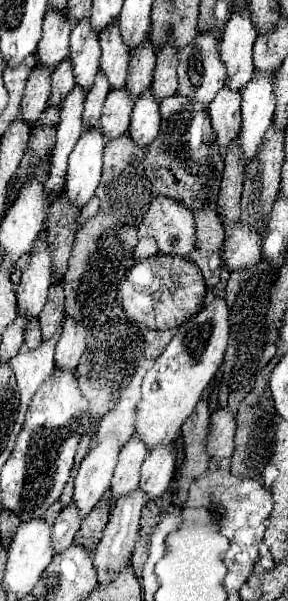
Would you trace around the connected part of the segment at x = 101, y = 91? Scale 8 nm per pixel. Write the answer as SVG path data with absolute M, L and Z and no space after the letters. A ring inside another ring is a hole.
M98 71L94 85L86 95L86 107L84 107L84 117L82 117L84 119L84 127L96 127L98 125L100 113L102 113L102 105L104 105L104 99L106 99L108 91L110 91L108 77L104 77L104 73Z

